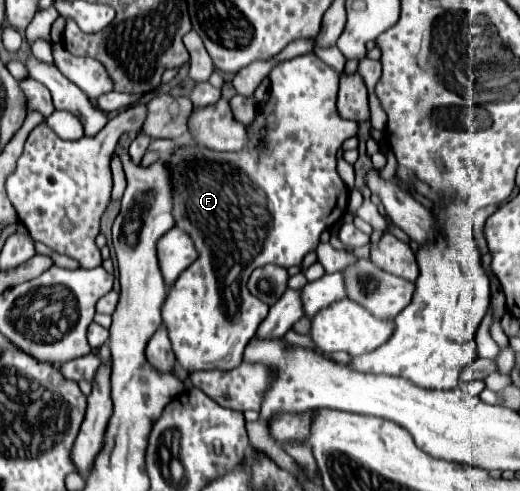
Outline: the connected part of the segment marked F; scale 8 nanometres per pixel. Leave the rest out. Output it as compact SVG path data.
M313 52L311 54L305 54L305 56L297 56L289 62L281 62L277 64L271 74L269 74L269 80L271 80L271 90L269 90L269 100L265 104L261 104L257 108L257 118L255 118L255 124L249 128L249 142L247 142L247 150L243 152L215 152L215 150L209 150L205 146L199 146L199 144L185 144L181 146L173 156L169 156L169 168L171 168L171 178L175 182L175 208L173 208L173 214L175 214L175 226L183 228L195 242L195 248L199 252L199 258L171 284L169 288L169 296L163 304L163 324L167 326L169 330L169 340L173 344L173 352L175 352L175 358L177 362L191 374L191 372L197 372L197 370L231 370L235 366L239 366L243 362L243 350L247 346L247 342L255 336L255 330L257 326L267 318L267 310L269 306L261 300L255 300L253 296L249 296L249 290L247 290L247 278L249 274L259 268L259 266L265 266L266 264L276 264L283 268L289 268L289 266L301 266L303 258L307 252L315 250L319 246L319 238L321 238L321 232L331 228L333 224L337 224L343 214L347 212L347 198L349 198L349 188L345 186L345 182L341 180L341 176L337 174L337 168L335 168L335 156L337 156L337 150L341 148L341 144L355 136L357 130L359 130L359 124L357 122L351 122L351 120L343 120L339 114L337 114L337 108L335 108L335 102L337 102L337 88L339 88L339 74L329 68L325 62L321 62Z

